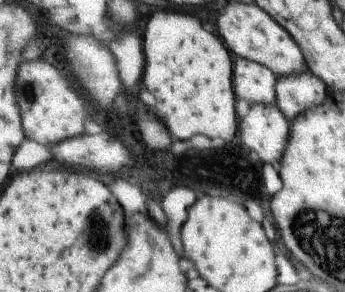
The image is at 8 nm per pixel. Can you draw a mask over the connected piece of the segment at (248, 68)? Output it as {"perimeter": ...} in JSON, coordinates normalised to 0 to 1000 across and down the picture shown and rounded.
{"perimeter":[[[699,192],[681,205],[681,318],[722,360],[800,360],[806,253],[759,216]]]}

